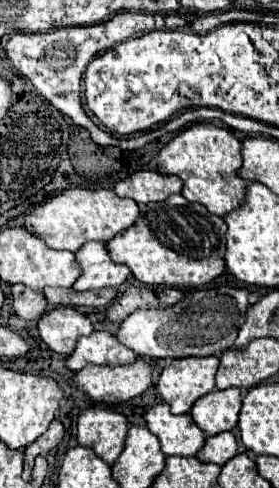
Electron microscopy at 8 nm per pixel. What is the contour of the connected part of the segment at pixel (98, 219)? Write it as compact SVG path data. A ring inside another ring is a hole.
M68 188L50 198L48 202L36 206L30 214L24 216L24 226L28 232L38 236L48 248L76 252L88 240L108 242L114 234L134 224L138 218L138 204L130 198L120 198L114 190L98 188Z

